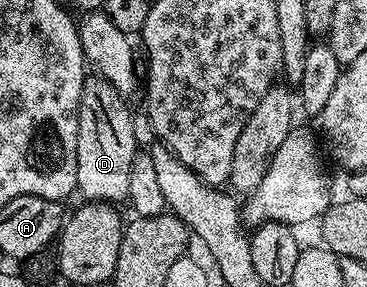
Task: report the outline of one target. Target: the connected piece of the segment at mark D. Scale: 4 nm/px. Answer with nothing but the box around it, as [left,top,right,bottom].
[76,75,139,203]

